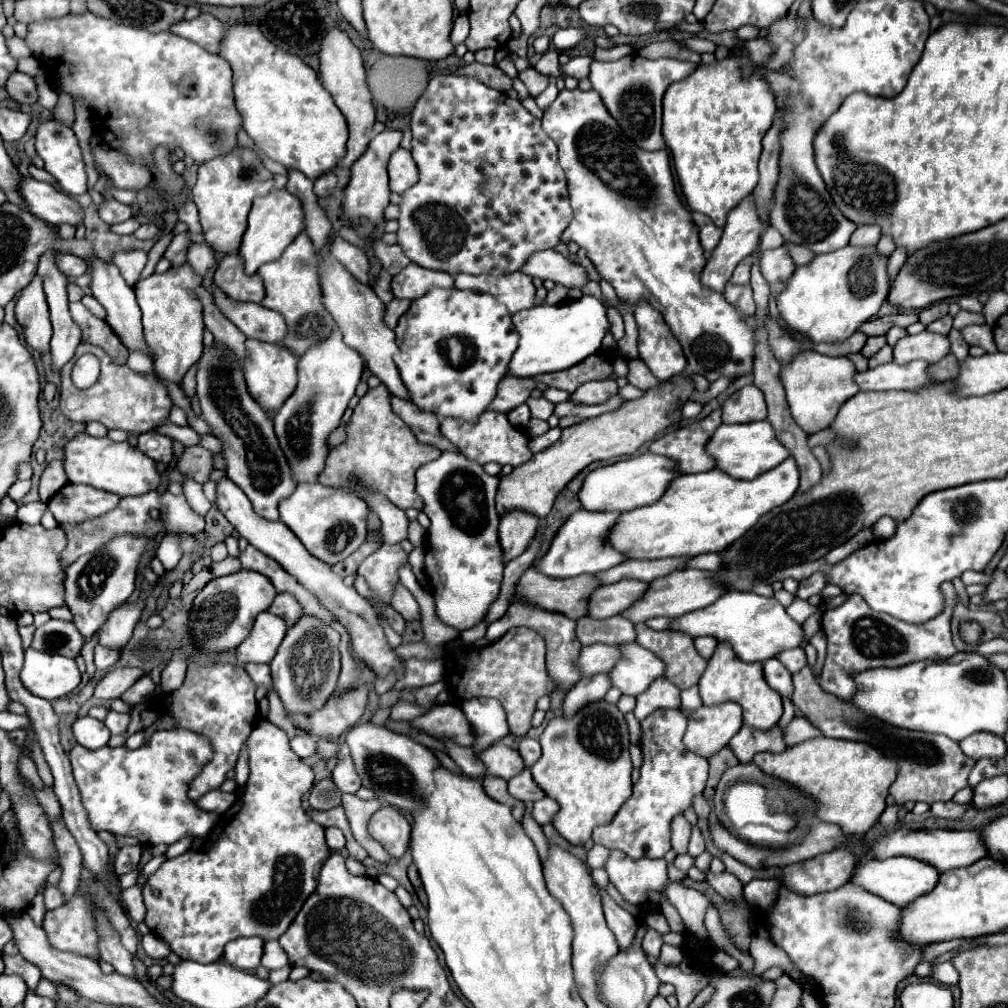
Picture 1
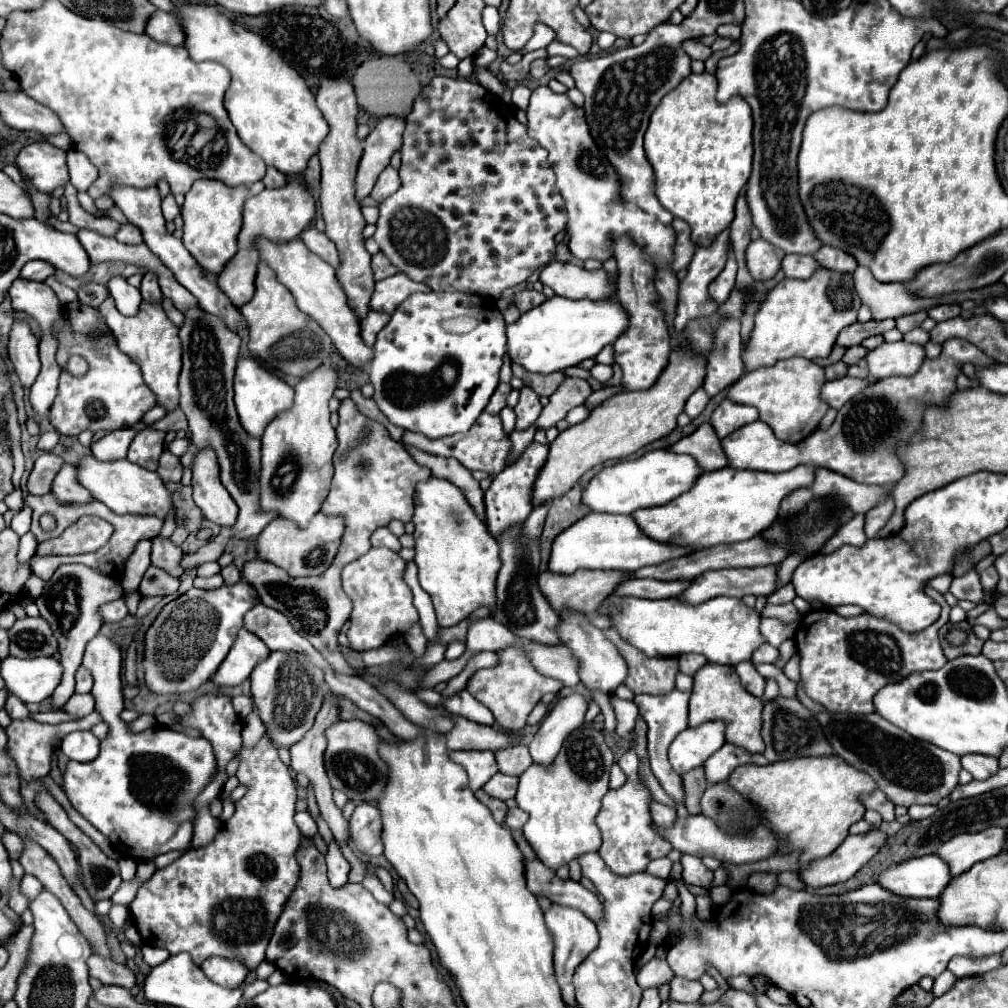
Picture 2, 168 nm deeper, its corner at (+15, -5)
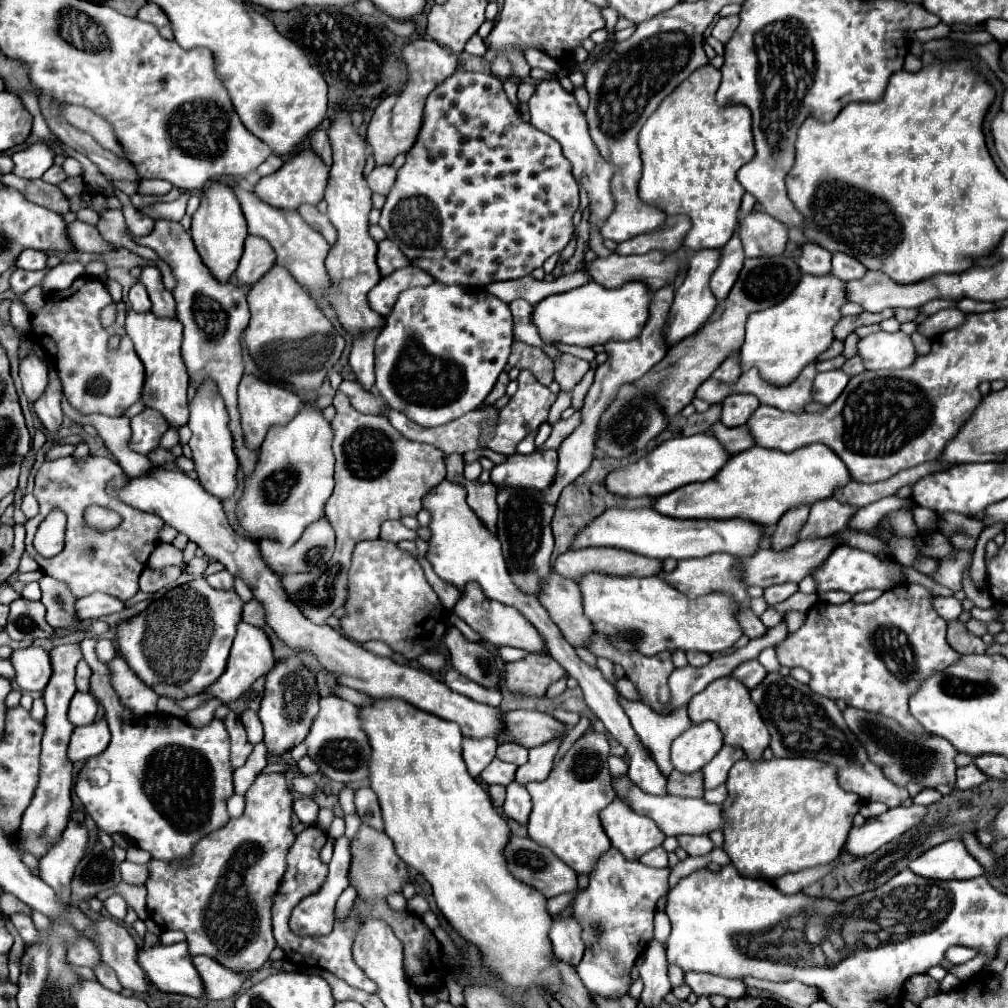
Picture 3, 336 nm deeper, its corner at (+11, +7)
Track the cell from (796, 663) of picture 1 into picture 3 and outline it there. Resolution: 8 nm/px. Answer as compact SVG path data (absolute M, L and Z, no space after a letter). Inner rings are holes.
M743 608L743 610L739 610L737 612L737 622L741 624L741 628L743 628L743 634L745 636L749 636L749 638L759 638L761 634L765 634L765 626L763 626L763 622L753 614L753 610L751 608Z

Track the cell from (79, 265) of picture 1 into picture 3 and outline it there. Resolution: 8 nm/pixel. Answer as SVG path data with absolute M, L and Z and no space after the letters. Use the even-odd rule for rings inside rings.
M23 250L17 256L17 268L23 270L45 270L45 262L47 262L47 254L41 250Z

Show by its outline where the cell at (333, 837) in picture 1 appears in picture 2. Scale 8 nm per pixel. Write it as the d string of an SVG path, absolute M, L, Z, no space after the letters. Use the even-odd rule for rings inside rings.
M297 812L297 814L295 814L295 824L297 824L297 828L301 830L301 834L303 834L305 838L313 838L313 836L317 834L317 824L315 824L315 820L311 818L309 812Z

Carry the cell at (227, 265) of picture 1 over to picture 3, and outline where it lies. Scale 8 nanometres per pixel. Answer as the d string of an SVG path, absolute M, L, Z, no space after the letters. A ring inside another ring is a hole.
M247 236L245 240L245 250L239 262L239 268L235 270L235 276L239 282L253 286L259 282L275 264L275 252L259 236Z

